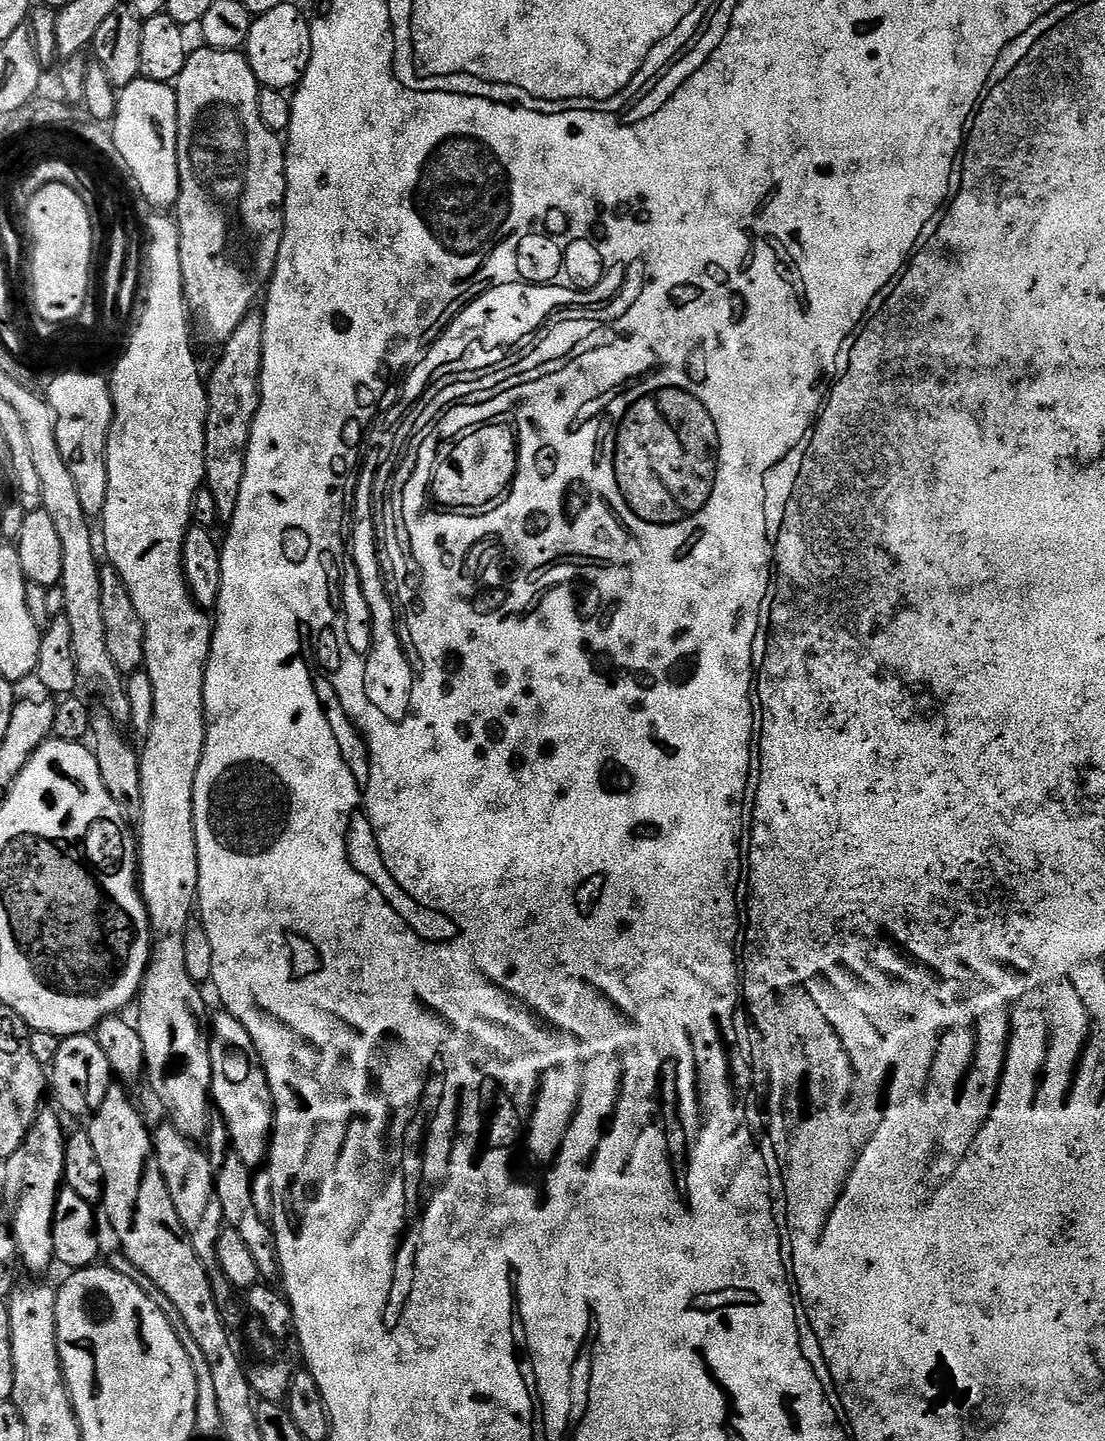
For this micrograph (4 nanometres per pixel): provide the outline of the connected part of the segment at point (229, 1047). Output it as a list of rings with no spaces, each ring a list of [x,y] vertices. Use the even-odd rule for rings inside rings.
[[[221,1011],[219,1015],[210,1024],[211,1099],[214,1101],[215,1111],[224,1117],[238,1158],[242,1158],[248,1168],[256,1170],[267,1161],[274,1131],[270,1086],[254,1042],[250,1034],[246,1034],[246,1026],[242,1026],[242,1022],[238,1022],[238,1018],[234,1018],[229,1012]]]

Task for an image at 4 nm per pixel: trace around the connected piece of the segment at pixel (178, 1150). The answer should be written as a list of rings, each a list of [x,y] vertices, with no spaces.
[[[167,1122],[161,1124],[160,1129],[152,1132],[152,1155],[155,1166],[166,1182],[166,1190],[170,1190],[170,1202],[174,1202],[174,1210],[178,1210],[178,1218],[188,1235],[190,1246],[194,1246],[194,1254],[198,1254],[198,1258],[204,1263],[204,1269],[208,1271],[213,1294],[217,1300],[227,1302],[234,1295],[234,1289],[216,1265],[217,1240],[226,1225],[222,1214],[222,1202],[218,1202],[218,1194],[214,1190],[214,1174],[207,1151],[182,1134],[178,1134],[174,1125]]]

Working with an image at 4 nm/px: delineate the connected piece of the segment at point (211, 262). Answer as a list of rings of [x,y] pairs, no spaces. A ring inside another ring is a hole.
[[[201,46],[189,55],[186,66],[182,66],[182,74],[174,81],[176,101],[178,102],[178,178],[180,193],[174,205],[174,219],[180,231],[180,253],[182,254],[182,278],[184,279],[184,298],[188,301],[191,315],[200,323],[200,328],[212,340],[223,342],[238,330],[238,322],[253,311],[256,299],[261,299],[266,285],[271,281],[272,271],[276,269],[278,254],[284,237],[284,199],[288,183],[284,173],[284,149],[281,137],[271,132],[258,118],[258,94],[260,83],[256,80],[254,70],[250,66],[247,55],[243,51],[228,51]]]

